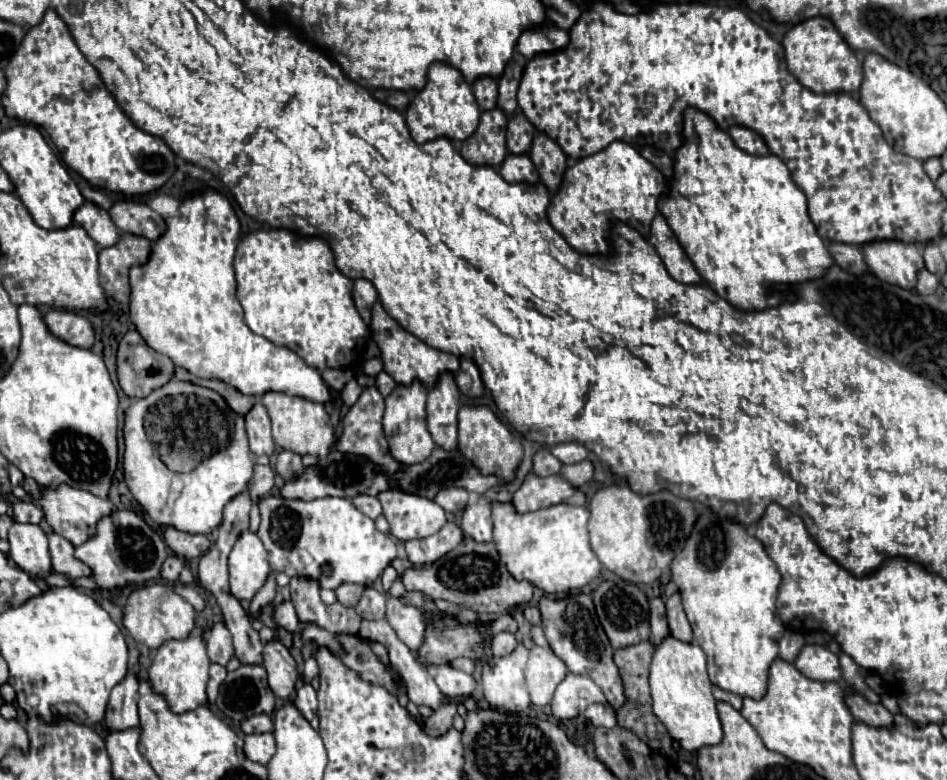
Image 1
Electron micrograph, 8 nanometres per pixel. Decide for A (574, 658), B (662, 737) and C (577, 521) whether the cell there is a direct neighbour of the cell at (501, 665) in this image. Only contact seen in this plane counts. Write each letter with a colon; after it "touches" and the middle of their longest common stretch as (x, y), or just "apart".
A: apart
B: apart
C: apart

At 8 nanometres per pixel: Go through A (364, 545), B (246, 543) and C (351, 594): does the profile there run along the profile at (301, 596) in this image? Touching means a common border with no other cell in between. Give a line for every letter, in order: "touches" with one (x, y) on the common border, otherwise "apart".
A: touches (310, 579)
B: apart
C: touches (345, 605)

